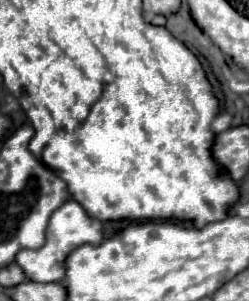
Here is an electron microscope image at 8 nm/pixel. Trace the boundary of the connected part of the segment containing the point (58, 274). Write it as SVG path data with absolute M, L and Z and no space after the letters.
M68 200L58 210L52 212L44 246L38 250L20 250L16 254L16 264L24 270L28 280L58 282L64 278L64 260L74 248L84 244L100 244L100 242L102 242L102 222L90 218L88 212L76 200Z

